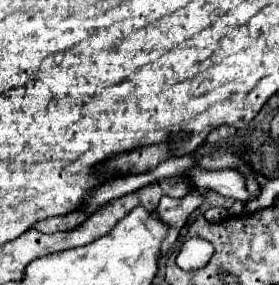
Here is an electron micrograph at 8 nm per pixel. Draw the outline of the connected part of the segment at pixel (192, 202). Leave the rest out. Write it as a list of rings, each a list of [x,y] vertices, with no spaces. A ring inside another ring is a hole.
[[[194,188],[188,196],[184,198],[170,198],[170,196],[164,196],[156,208],[156,216],[158,220],[162,220],[164,224],[168,224],[168,236],[162,240],[162,250],[160,250],[160,256],[166,256],[168,250],[172,248],[172,244],[176,242],[178,234],[180,234],[180,228],[188,222],[188,216],[202,204],[202,194]]]

